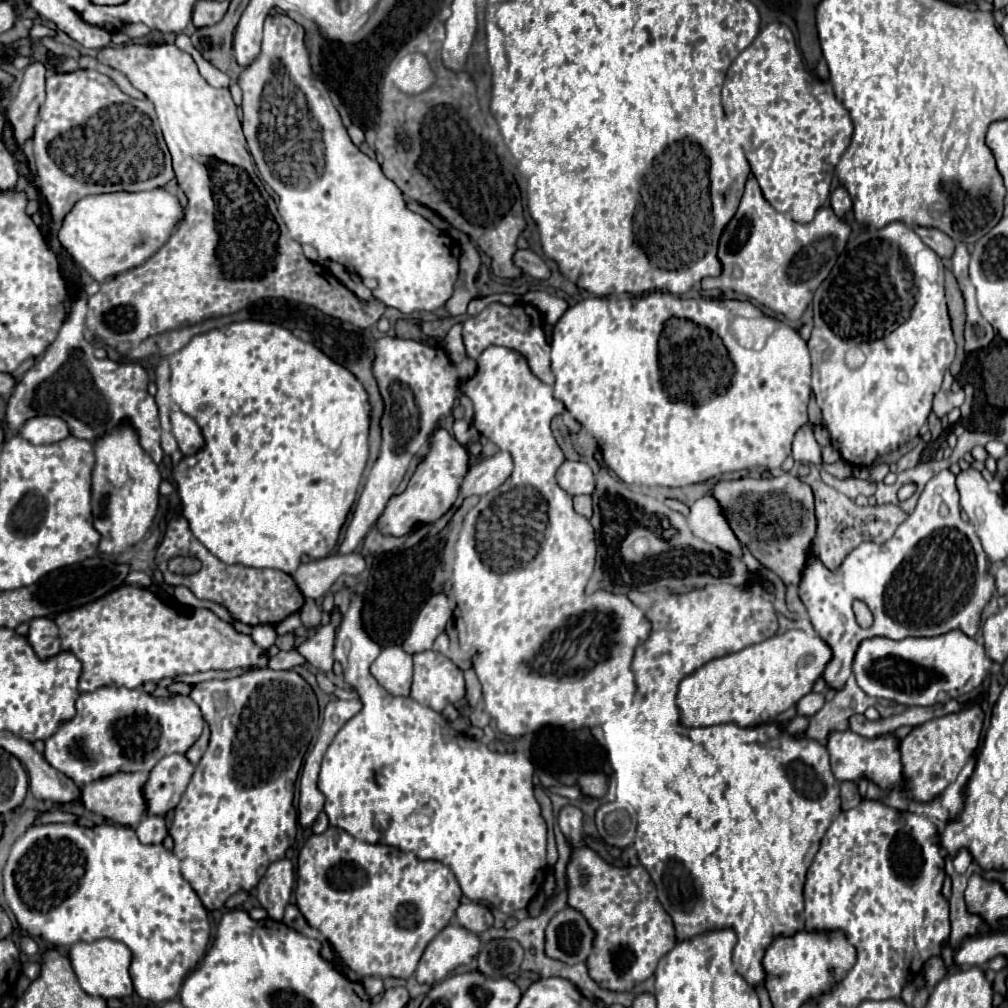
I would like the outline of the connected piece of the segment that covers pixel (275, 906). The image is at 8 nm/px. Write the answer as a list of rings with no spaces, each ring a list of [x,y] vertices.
[[[288,859],[272,863],[258,883],[258,901],[274,921],[282,921],[294,887],[294,867]]]

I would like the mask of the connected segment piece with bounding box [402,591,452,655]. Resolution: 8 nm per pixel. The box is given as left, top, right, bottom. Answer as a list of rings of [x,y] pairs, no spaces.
[[[438,591],[430,595],[430,599],[420,609],[410,635],[404,639],[402,649],[410,655],[432,649],[434,639],[444,631],[446,623],[452,617],[452,599],[446,591]]]

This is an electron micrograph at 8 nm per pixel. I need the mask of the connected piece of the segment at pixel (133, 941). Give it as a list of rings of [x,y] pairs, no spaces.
[[[76,823],[32,825],[22,837],[16,839],[16,843],[10,849],[10,855],[8,855],[8,861],[4,867],[4,897],[10,905],[10,909],[14,911],[14,917],[18,921],[20,929],[24,929],[30,935],[40,935],[44,941],[52,943],[54,947],[70,947],[76,941],[96,941],[96,939],[104,939],[104,937],[110,937],[110,939],[116,939],[116,941],[122,941],[124,945],[128,945],[128,949],[132,951],[130,975],[134,981],[134,989],[142,999],[148,999],[152,1003],[164,1003],[178,995],[184,975],[204,957],[204,951],[206,951],[206,945],[210,939],[210,923],[208,923],[206,909],[200,903],[198,895],[192,891],[190,883],[182,877],[178,859],[168,849],[164,849],[164,845],[142,845],[136,839],[134,829],[122,827],[122,825],[98,825],[92,829],[80,827]]]

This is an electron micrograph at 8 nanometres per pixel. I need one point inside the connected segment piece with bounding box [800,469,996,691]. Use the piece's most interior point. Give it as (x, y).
(938, 578)

